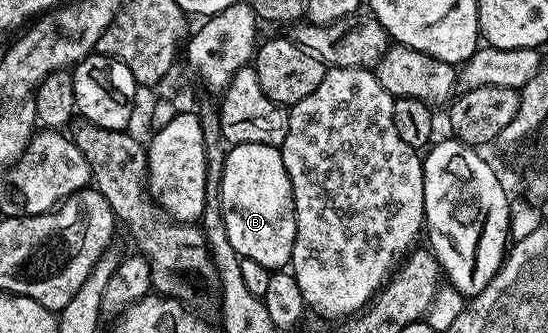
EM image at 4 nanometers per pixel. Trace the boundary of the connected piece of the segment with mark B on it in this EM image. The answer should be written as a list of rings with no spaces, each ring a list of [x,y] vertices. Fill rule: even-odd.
[[[243,143],[232,146],[226,152],[221,176],[221,214],[223,227],[227,227],[227,239],[231,239],[231,247],[235,247],[238,257],[255,259],[255,263],[263,263],[263,267],[271,271],[284,270],[292,262],[297,234],[295,203],[291,191],[291,179],[283,167],[278,146]]]

